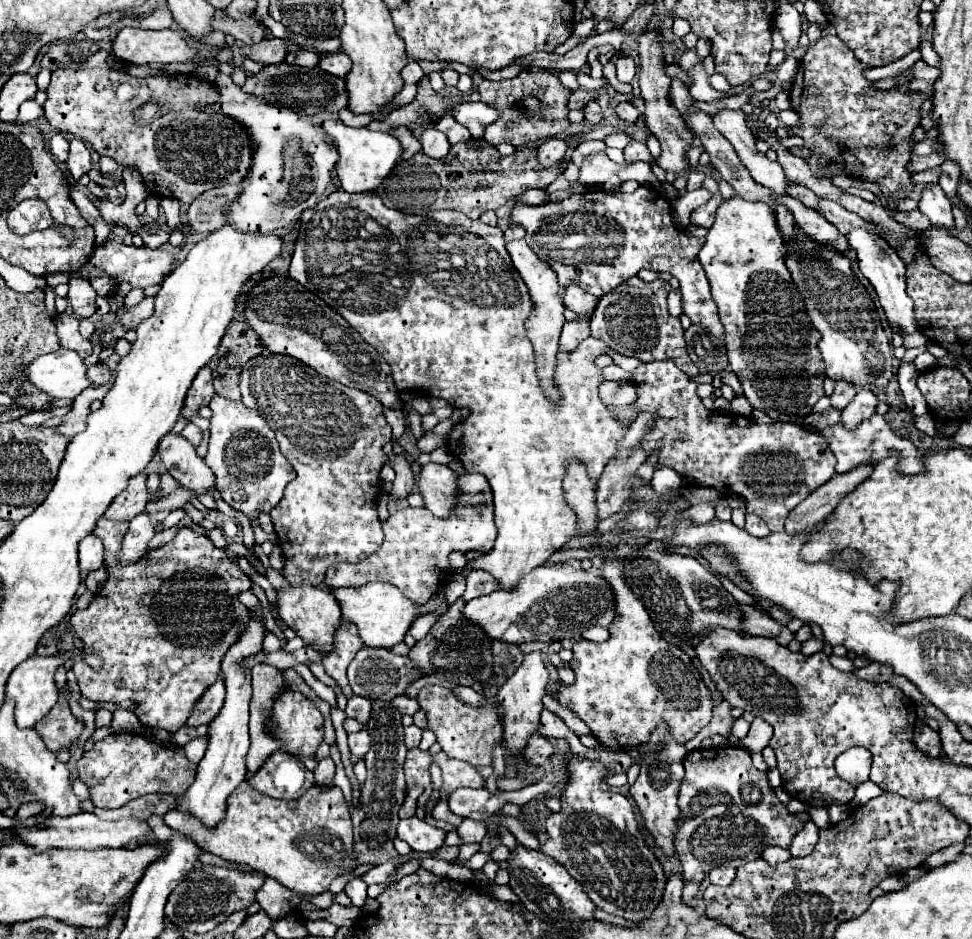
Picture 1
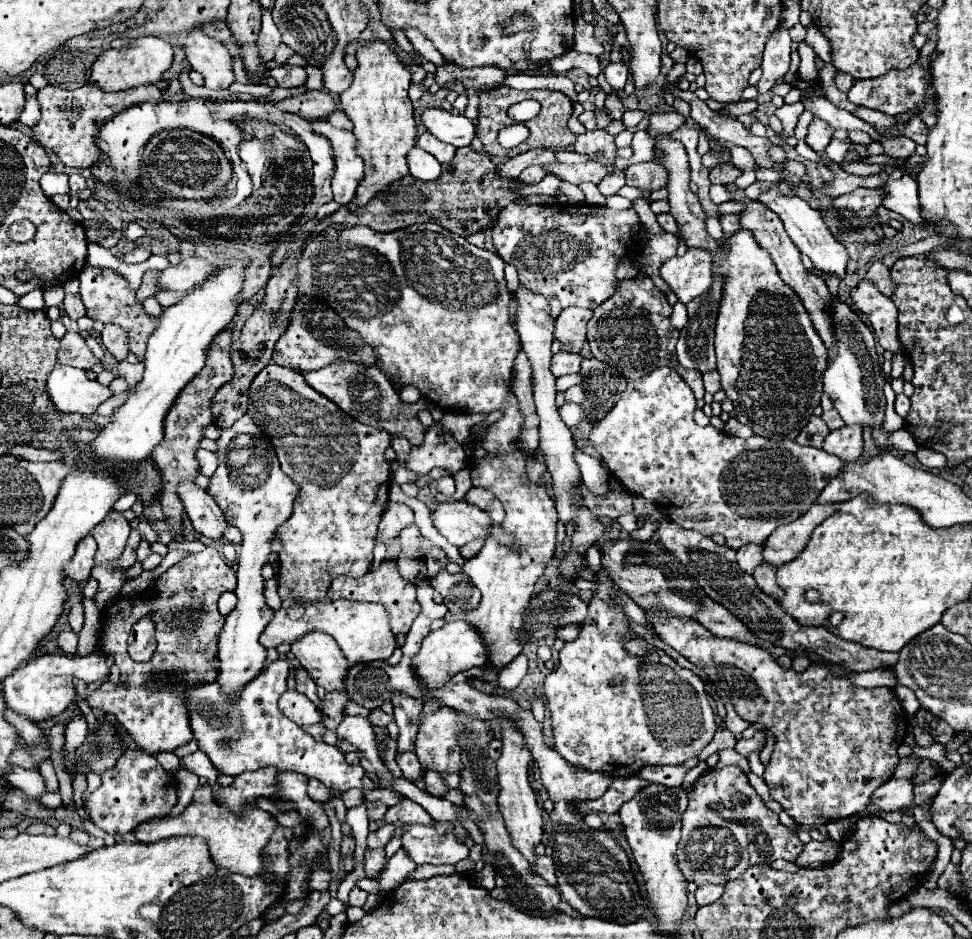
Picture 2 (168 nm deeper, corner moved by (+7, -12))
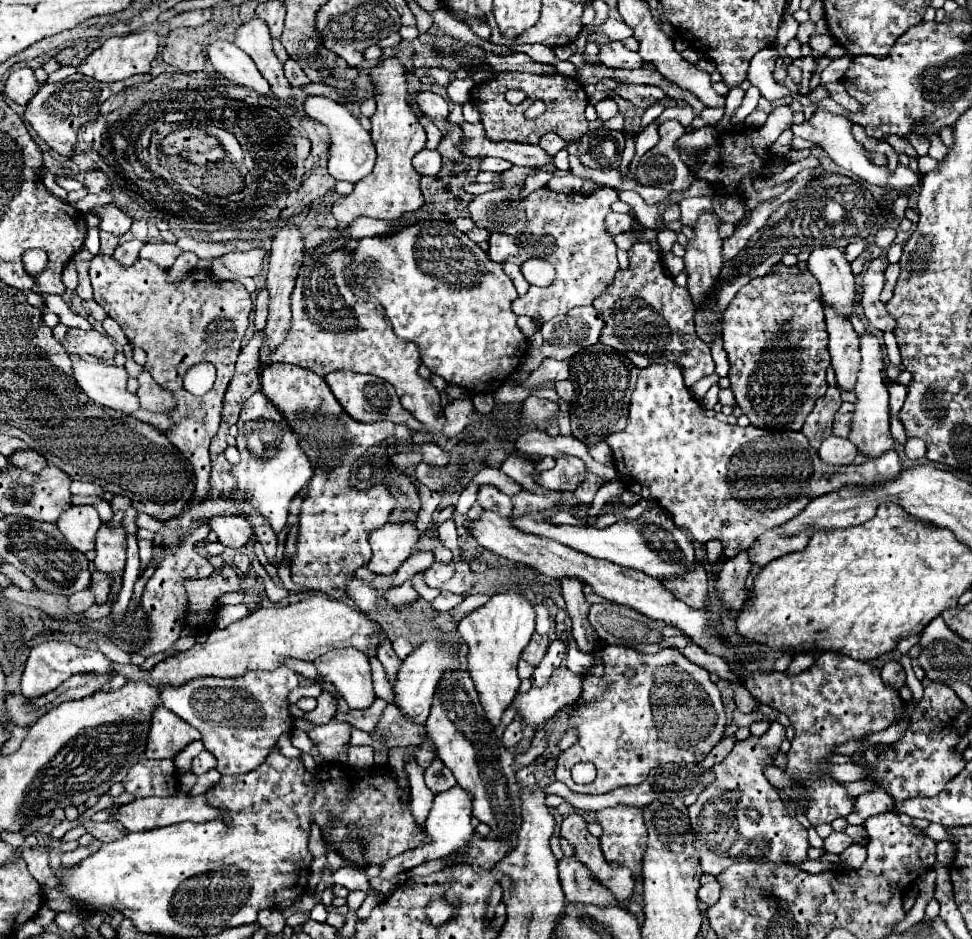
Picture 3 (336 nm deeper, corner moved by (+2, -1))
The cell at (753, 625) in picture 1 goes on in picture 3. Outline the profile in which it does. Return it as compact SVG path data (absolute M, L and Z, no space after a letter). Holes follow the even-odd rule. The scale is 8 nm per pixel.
M700 564L692 574L684 574L684 578L672 578L672 582L664 582L676 598L684 600L690 608L704 610L708 604L708 576Z

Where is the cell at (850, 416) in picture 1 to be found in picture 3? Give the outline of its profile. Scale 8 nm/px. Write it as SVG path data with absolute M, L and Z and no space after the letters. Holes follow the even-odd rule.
M832 434L822 442L818 454L820 454L820 458L824 458L824 462L848 464L848 462L854 462L858 450L848 438L840 438L840 436Z

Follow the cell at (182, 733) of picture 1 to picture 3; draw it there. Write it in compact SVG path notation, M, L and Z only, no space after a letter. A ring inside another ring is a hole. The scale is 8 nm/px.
M202 750L200 756L196 756L192 760L192 772L194 774L204 774L206 770L210 770L214 766L216 766L216 758L212 754L208 754L208 750Z

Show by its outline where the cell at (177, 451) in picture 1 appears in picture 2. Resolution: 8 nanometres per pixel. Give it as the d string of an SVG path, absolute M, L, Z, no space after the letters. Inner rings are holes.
M183 481L179 485L179 497L197 533L213 541L223 539L223 533L229 525L223 517L223 511L207 491L199 489L193 481Z

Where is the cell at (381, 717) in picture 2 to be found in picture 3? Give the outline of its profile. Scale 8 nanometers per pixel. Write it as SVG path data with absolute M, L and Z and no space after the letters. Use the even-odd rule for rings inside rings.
M376 698L374 704L368 710L350 710L348 714L340 714L336 712L336 718L344 718L346 722L350 722L354 728L364 730L364 732L372 732L384 712L384 708L388 706L388 702Z

